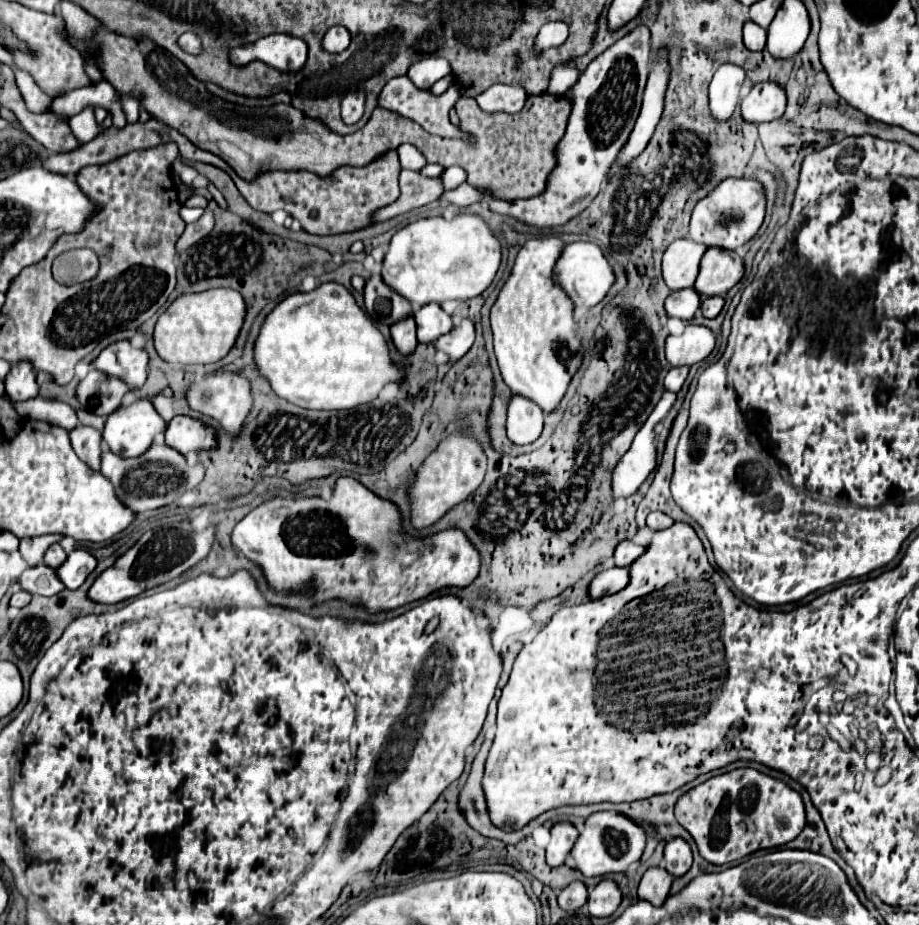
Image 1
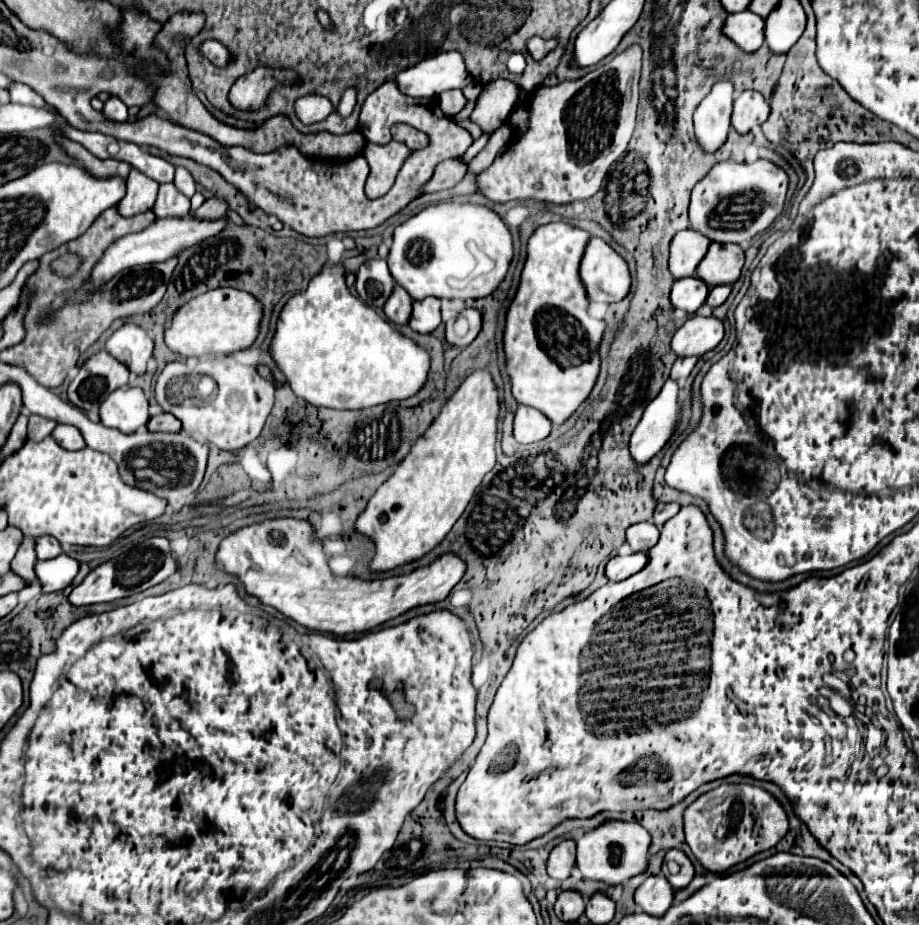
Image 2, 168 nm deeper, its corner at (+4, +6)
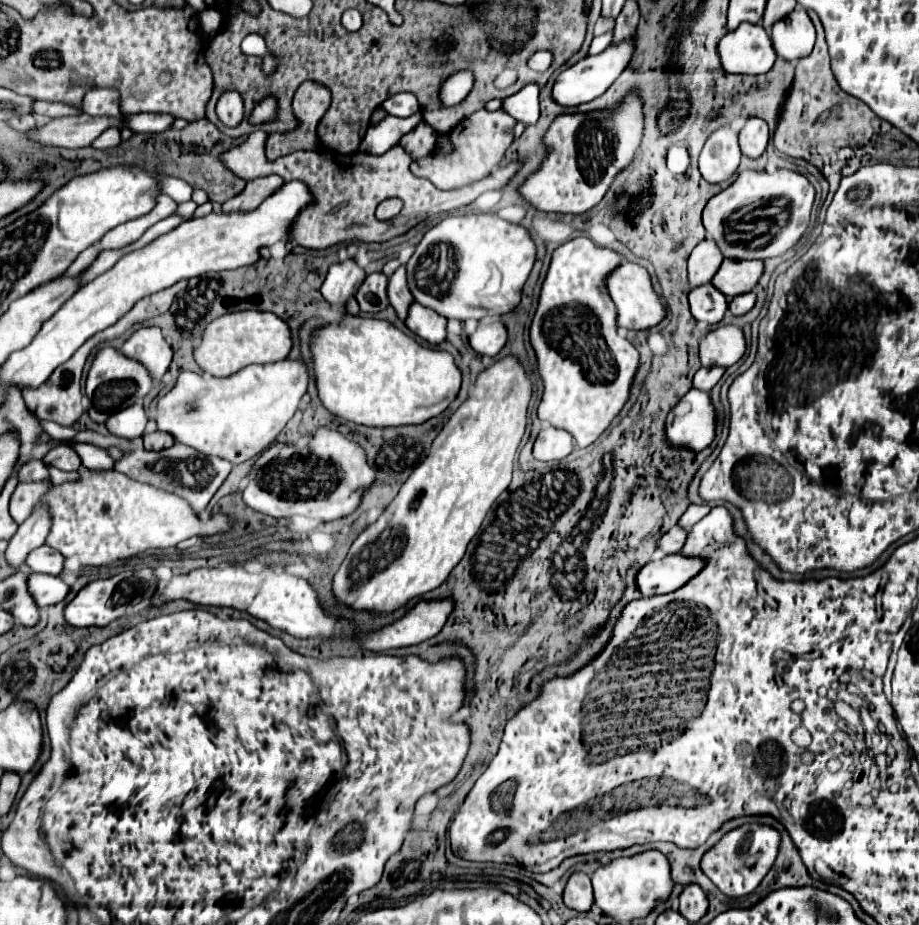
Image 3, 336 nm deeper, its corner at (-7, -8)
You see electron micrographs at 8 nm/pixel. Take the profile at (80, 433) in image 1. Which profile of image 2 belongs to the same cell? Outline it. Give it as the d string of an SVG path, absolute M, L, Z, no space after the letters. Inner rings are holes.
M57 425L51 433L51 437L67 451L79 451L85 447L85 441L83 441L83 435L79 433L77 427L73 425Z

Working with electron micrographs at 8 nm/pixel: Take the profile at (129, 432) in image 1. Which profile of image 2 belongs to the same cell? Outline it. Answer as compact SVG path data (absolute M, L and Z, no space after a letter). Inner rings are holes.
M115 389L101 405L101 423L123 433L133 433L137 427L143 427L149 421L147 405L147 397L141 389Z

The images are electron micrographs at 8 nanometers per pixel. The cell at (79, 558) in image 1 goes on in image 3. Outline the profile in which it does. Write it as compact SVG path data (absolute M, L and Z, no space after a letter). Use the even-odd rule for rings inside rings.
M30 573L30 593L34 595L38 607L48 607L64 601L70 593L70 587L60 577Z

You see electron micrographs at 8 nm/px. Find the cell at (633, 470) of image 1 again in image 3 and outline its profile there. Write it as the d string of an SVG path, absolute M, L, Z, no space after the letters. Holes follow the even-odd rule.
M690 389L666 419L666 441L674 449L702 451L714 439L716 415L708 393Z

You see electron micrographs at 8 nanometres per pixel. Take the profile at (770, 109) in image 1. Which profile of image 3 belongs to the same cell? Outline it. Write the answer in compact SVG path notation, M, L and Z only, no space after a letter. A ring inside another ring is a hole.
M750 117L740 131L740 149L746 157L760 157L768 145L770 129L760 117Z

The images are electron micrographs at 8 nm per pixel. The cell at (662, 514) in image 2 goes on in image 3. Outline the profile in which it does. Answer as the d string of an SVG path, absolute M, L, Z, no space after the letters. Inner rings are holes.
M690 505L690 507L686 509L686 513L680 517L678 527L682 527L682 529L688 531L694 523L698 523L704 515L708 515L708 511L710 511L708 505Z

